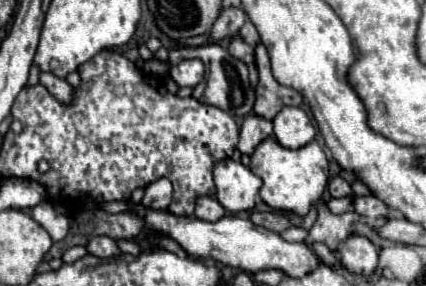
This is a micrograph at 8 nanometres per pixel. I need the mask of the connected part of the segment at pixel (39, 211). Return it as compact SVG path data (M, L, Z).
M41 202L39 206L35 206L33 208L33 218L49 232L53 242L63 240L69 234L69 228L71 228L69 216L57 212L49 202Z

